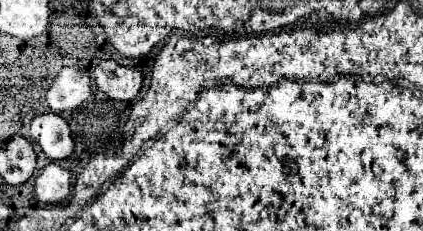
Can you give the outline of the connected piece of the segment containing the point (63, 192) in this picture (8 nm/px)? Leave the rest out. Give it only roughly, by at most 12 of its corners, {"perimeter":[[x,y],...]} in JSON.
{"perimeter":[[57,162],[35,180],[35,196],[59,206],[71,192],[71,174]]}

